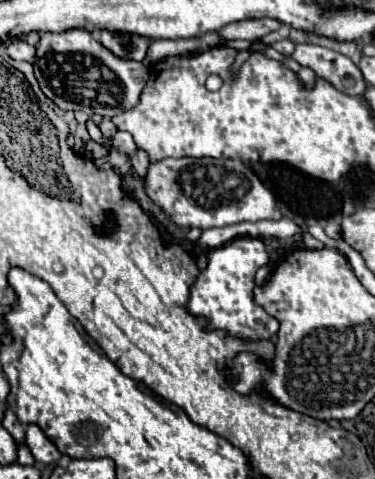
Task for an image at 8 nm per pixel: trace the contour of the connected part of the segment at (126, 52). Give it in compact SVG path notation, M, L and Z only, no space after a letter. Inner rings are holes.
M99 30L97 38L109 52L117 54L117 58L137 60L137 62L145 60L145 54L153 42L153 40L141 38L137 34L117 34L111 30Z

